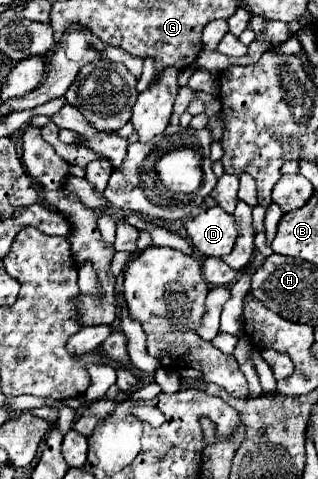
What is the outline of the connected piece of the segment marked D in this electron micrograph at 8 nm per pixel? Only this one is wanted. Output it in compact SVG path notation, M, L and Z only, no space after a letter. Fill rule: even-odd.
M219 207L203 209L197 217L187 219L187 233L193 241L193 247L203 257L223 257L233 251L237 229L233 215L225 213Z

